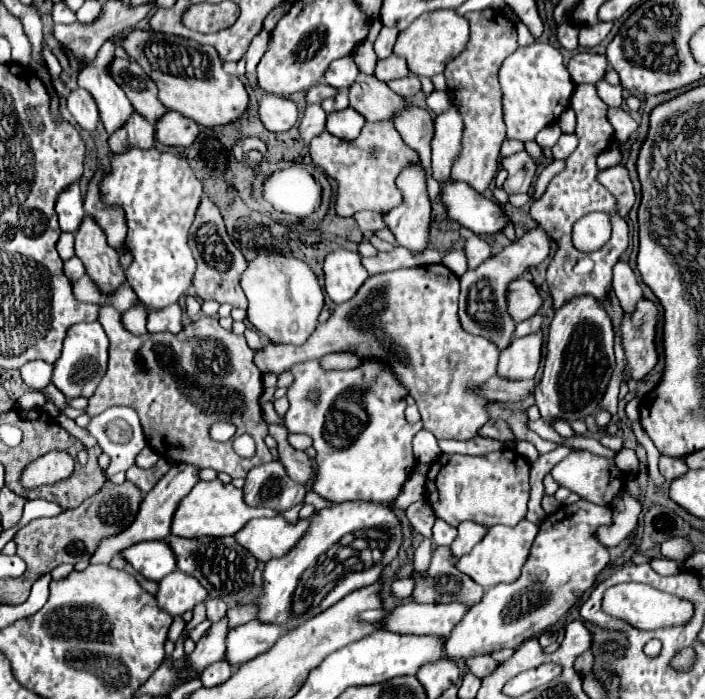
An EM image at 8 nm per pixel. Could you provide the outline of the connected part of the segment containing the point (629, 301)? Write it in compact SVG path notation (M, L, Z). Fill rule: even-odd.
M618 261L618 263L614 265L612 287L614 287L614 291L616 291L618 299L620 299L620 305L622 305L624 313L632 313L632 311L636 311L636 303L638 303L644 295L642 295L642 289L640 289L640 285L638 285L638 281L636 281L632 269L628 267L628 263ZM620 265L624 265L624 269L628 271L628 275L620 275L620 271L618 271Z

